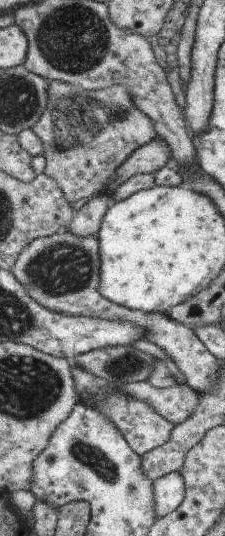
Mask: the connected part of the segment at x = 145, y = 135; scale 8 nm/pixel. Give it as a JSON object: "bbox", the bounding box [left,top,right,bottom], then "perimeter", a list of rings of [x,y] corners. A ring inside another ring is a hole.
{"bbox":[33,80,157,201],"perimeter":[[[49,80],[49,107],[42,118],[34,125],[33,131],[42,141],[47,165],[45,172],[53,178],[70,201],[93,198],[104,194],[105,186],[113,179],[117,168],[140,146],[150,144],[157,138],[157,128],[153,120],[133,102],[129,89],[122,85],[87,91],[83,88]]]}

